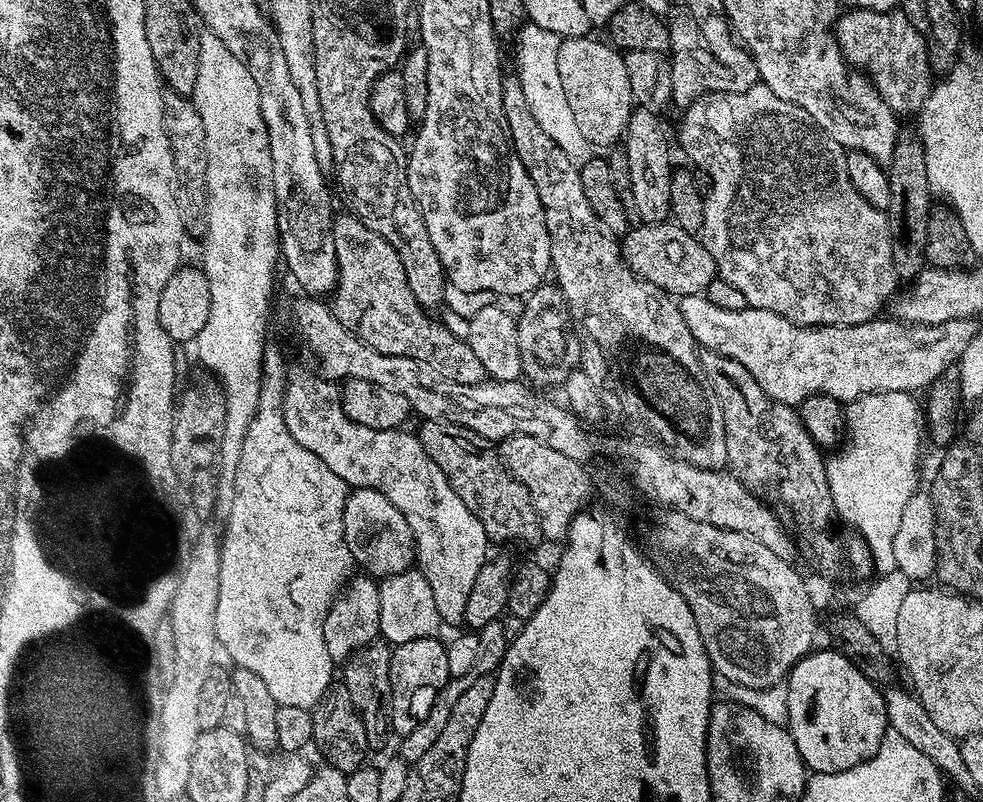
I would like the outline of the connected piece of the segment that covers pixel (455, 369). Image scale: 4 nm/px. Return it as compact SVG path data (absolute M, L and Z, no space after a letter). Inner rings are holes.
M351 214L337 215L334 220L336 229L336 261L338 262L338 278L336 291L331 293L330 307L336 317L362 342L366 342L374 350L391 356L414 358L418 362L432 364L441 377L457 380L463 384L482 384L486 377L482 362L470 350L467 340L456 338L439 319L431 320L429 313L422 307L406 280L406 272L402 261L395 253L393 246L385 238L367 229L358 217Z

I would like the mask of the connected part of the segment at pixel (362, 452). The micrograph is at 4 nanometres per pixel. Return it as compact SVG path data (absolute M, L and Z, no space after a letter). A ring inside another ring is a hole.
M296 372L287 377L284 385L284 421L286 430L298 442L298 446L306 446L310 454L318 454L338 478L342 478L353 489L373 488L381 492L406 518L412 531L412 543L416 549L415 563L421 574L430 582L430 590L434 593L434 602L438 605L438 614L445 625L464 624L466 614L466 598L470 598L470 589L474 587L474 578L478 578L478 570L482 570L485 560L489 559L490 541L480 519L473 514L470 506L458 498L454 486L442 474L438 462L426 454L419 435L412 436L405 430L370 430L370 426L358 426L344 413L340 401L340 388L333 381L312 372Z

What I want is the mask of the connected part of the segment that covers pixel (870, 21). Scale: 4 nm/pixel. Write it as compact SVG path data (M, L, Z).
M853 7L851 11L845 11L837 19L834 29L844 59L853 69L866 70L868 79L892 112L919 113L934 87L925 33L919 32L899 10L879 12Z

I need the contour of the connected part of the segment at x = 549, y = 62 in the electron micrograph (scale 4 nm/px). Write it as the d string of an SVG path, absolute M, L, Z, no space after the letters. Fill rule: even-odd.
M525 22L520 31L515 33L516 40L516 68L514 74L522 82L522 91L533 112L535 120L542 125L542 130L558 142L558 147L566 153L575 164L582 165L594 155L593 145L586 138L582 138L582 129L570 110L570 102L566 102L566 92L562 90L562 78L558 75L558 50L561 36L550 30L542 30L537 24Z

